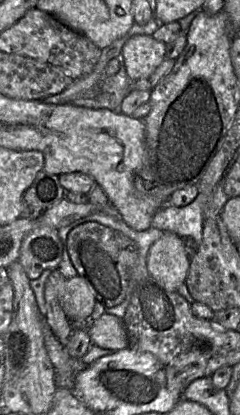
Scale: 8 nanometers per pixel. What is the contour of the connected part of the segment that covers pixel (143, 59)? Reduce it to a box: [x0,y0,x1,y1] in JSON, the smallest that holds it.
[122,35,166,82]

